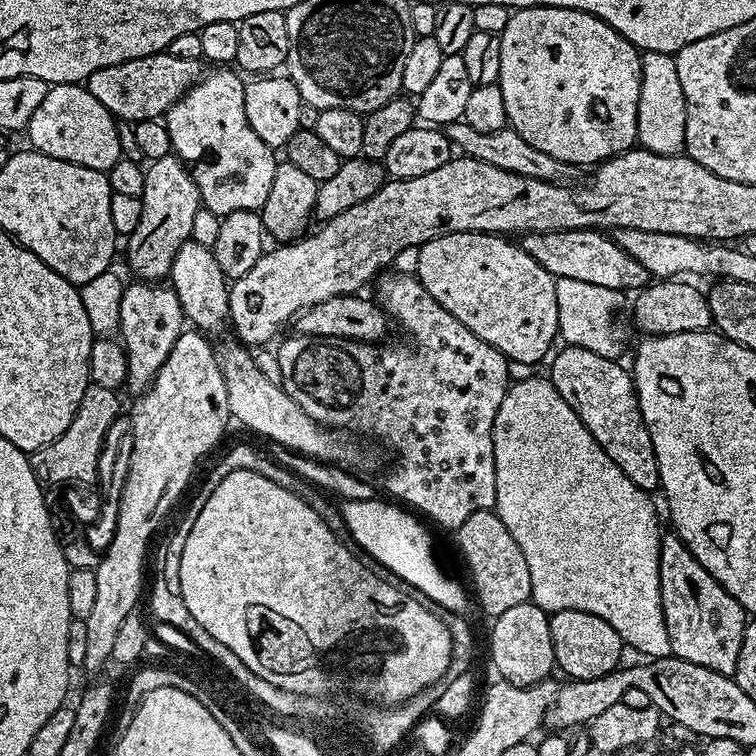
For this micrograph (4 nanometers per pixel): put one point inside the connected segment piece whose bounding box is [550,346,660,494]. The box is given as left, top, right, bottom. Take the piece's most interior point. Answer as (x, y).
(603, 393)

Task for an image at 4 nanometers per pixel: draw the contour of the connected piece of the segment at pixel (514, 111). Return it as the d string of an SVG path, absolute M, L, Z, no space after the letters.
M541 6L541 8L518 8L509 15L506 30L499 32L502 62L500 63L499 86L502 98L506 98L506 114L509 125L515 132L522 134L530 146L550 154L550 158L558 158L567 164L581 166L599 165L620 152L627 152L637 143L638 130L638 102L640 101L640 58L641 53L620 32L614 31L605 20L599 20L594 14L574 10L573 8L555 8Z

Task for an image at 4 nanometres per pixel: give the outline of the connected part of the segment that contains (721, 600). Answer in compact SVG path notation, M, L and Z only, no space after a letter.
M674 534L660 537L660 593L672 655L686 662L694 662L698 666L706 666L706 670L732 677L738 662L738 646L742 646L746 623L744 608L718 583L714 574L710 574L710 570L706 570L706 566L702 566L702 562L698 562L694 554L690 554L688 547Z

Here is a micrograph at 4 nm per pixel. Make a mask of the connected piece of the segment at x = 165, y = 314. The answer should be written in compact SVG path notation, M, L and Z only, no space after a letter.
M160 282L132 283L136 284L129 283L122 294L118 336L128 360L126 388L135 394L142 394L152 384L152 379L170 354L174 342L178 342L186 317L180 309L178 294L172 287Z

